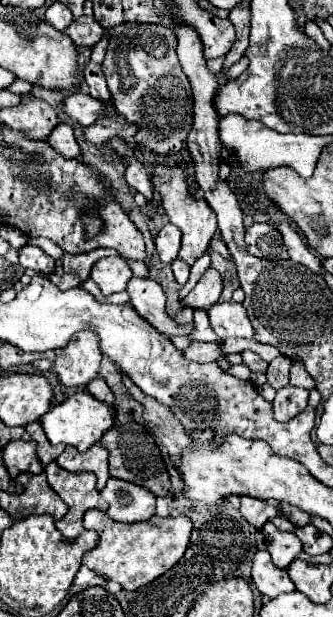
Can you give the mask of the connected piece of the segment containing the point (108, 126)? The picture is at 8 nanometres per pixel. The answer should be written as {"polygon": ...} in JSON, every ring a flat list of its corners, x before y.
{"polygon":[[117,117,117,119,101,119,101,121,97,121,97,125,85,127,83,135,87,141,91,141,95,145,103,145,105,141,109,141,115,135,125,139,129,145,135,145,135,139,133,139,135,131,137,131,135,125,129,125,123,117]]}

